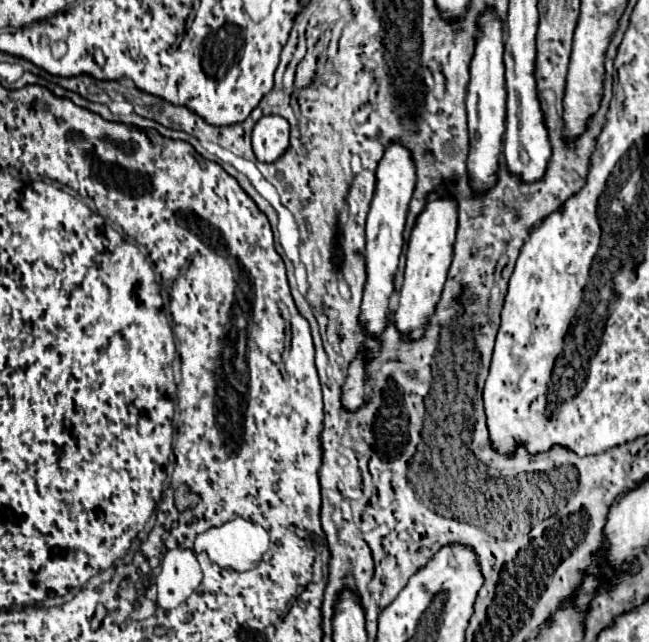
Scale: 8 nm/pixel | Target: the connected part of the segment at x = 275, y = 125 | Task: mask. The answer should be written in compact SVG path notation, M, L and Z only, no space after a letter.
M279 115L261 117L253 129L253 151L257 161L275 163L289 147L289 121Z

